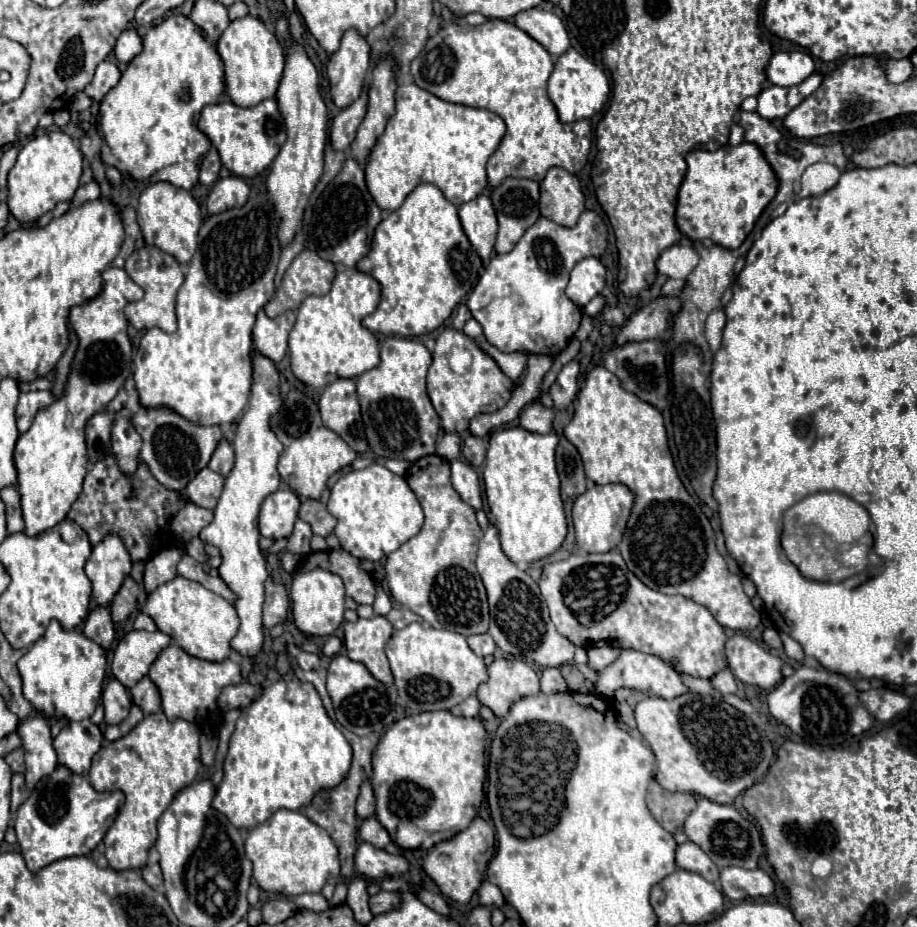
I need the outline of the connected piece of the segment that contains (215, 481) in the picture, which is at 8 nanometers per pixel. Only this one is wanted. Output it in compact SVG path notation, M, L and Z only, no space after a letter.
M201 469L193 481L185 487L185 495L191 503L207 509L215 509L219 495L223 491L223 477L219 473L213 473L211 469Z

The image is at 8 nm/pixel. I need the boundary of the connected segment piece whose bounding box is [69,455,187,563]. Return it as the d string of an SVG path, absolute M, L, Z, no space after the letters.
M109 455L97 461L85 477L83 491L69 511L69 519L75 521L87 535L91 545L99 545L107 535L117 535L125 543L133 563L149 561L165 545L165 535L169 531L171 519L185 507L183 491L165 489L149 471L149 467L139 461L133 475L127 475L117 465L115 457Z

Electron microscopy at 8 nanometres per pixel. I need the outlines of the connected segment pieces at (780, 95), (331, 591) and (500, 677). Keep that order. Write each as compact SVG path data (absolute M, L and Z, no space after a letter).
M813 73L809 81L803 81L801 85L793 85L789 89L781 89L779 85L769 85L757 95L759 107L757 113L765 119L783 119L789 111L793 111L809 93L817 91L821 81L825 79L825 73Z
M313 569L313 571L297 571L293 573L291 583L291 601L293 601L293 617L295 625L305 635L331 635L341 623L343 623L343 611L345 611L345 587L341 577L335 573L329 573L325 569Z
M498 658L489 665L489 679L479 685L477 697L497 717L505 717L517 701L539 693L537 679L524 660Z

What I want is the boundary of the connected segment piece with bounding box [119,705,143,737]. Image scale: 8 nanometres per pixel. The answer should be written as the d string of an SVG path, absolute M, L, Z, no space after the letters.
M133 705L131 707L131 713L129 713L129 717L119 725L119 731L121 731L121 735L125 737L125 733L129 733L129 729L133 729L139 721L143 719L143 713L141 713L141 709L137 709L137 705Z

